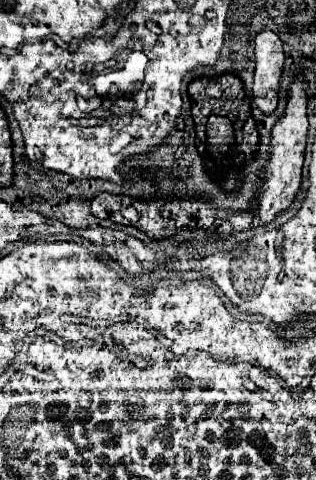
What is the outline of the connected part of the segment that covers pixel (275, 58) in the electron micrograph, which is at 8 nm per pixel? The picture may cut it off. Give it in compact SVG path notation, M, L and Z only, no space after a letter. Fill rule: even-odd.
M263 30L255 38L255 84L253 84L253 104L263 114L273 114L279 100L279 84L283 74L283 44L277 34Z

